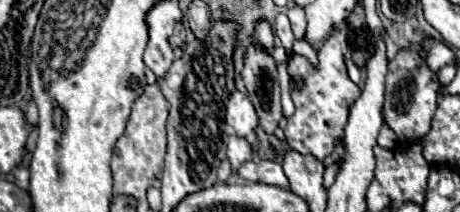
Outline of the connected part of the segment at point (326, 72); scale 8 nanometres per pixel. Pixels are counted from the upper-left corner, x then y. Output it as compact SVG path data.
M341 26L335 34L331 34L317 50L317 66L313 66L307 58L293 54L287 72L291 80L299 80L303 88L291 88L291 98L295 104L295 114L289 118L285 128L287 144L299 154L311 154L317 160L325 160L337 142L343 142L343 128L347 124L349 106L359 98L359 86L351 82L347 76L345 55L351 50L348 42L349 26Z

